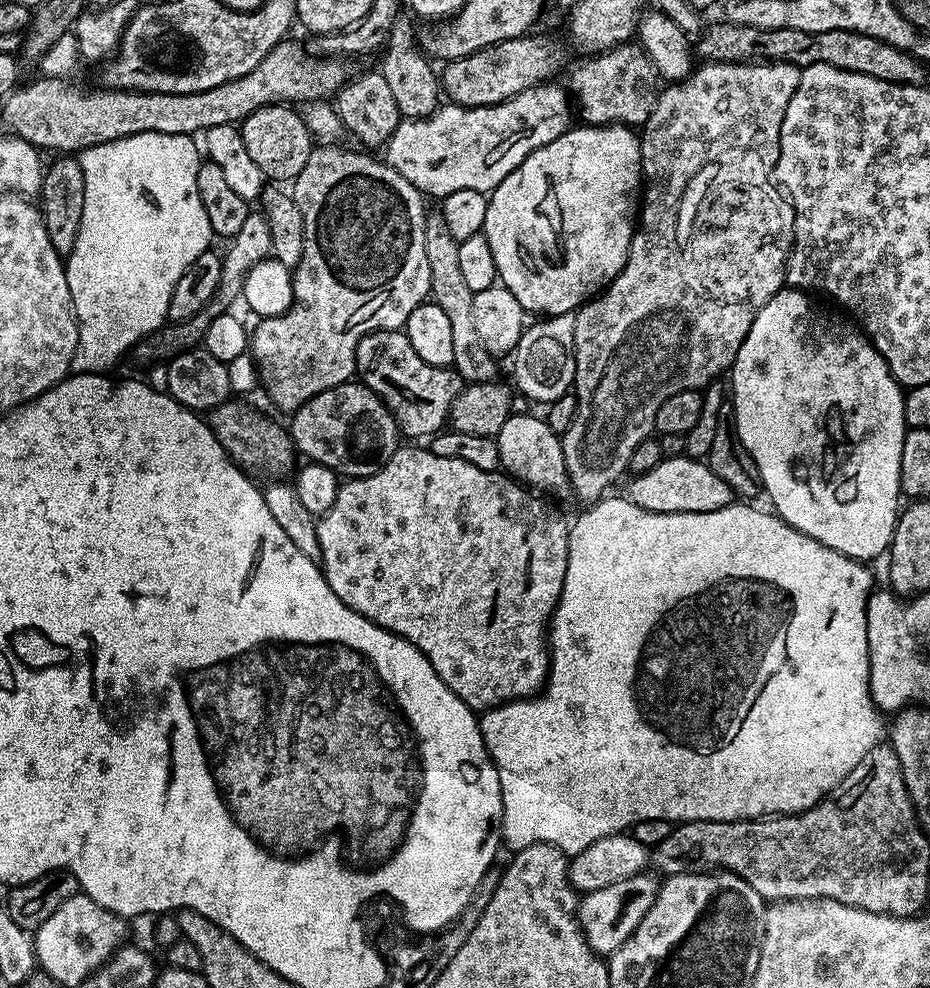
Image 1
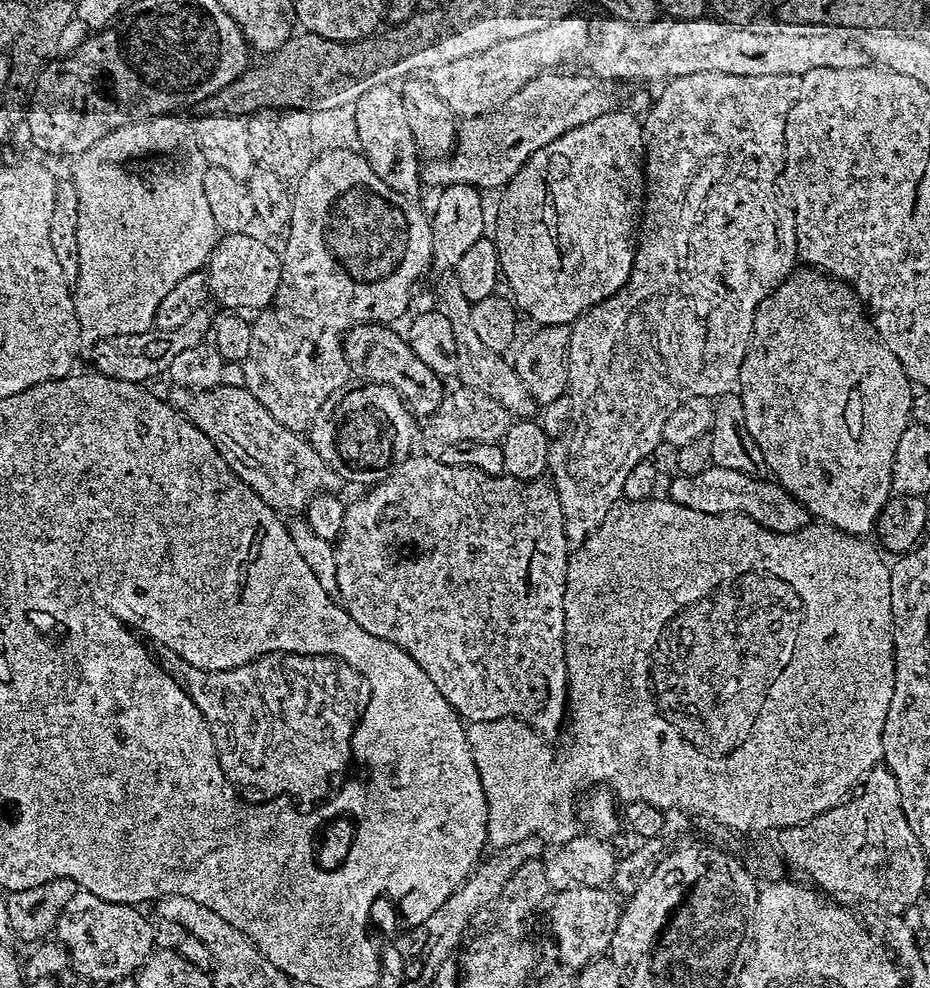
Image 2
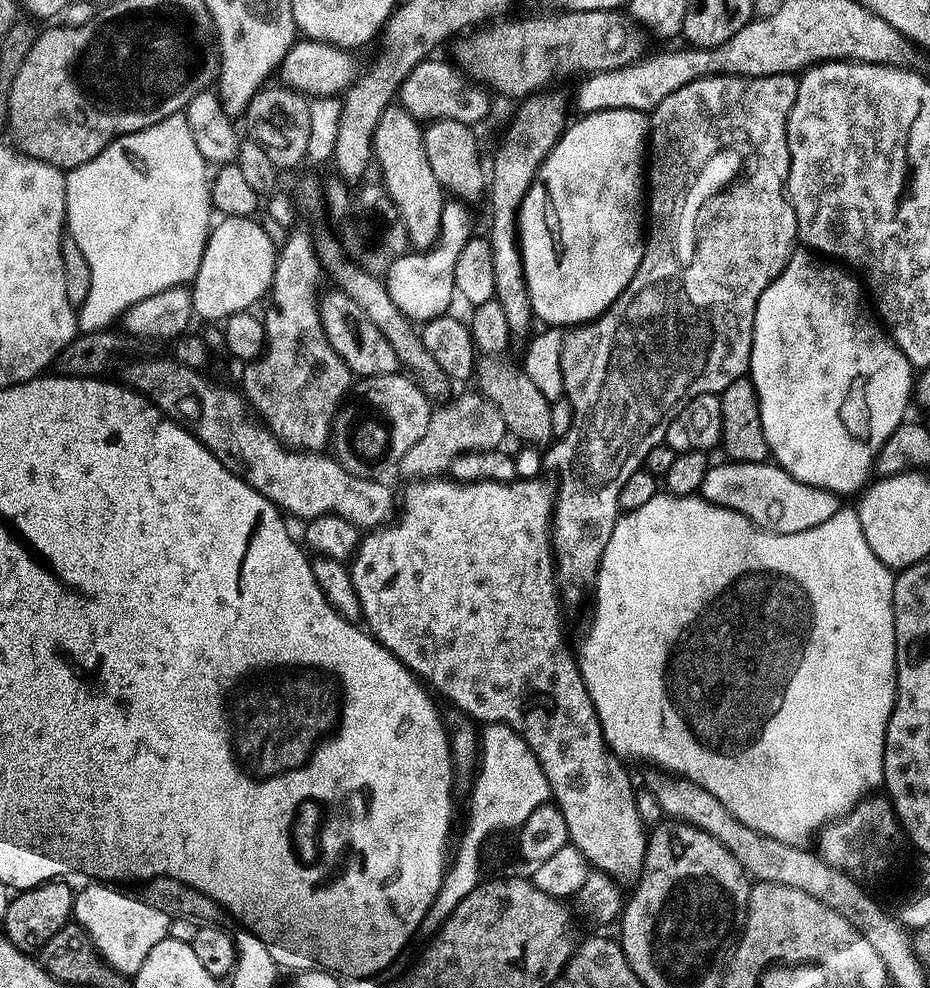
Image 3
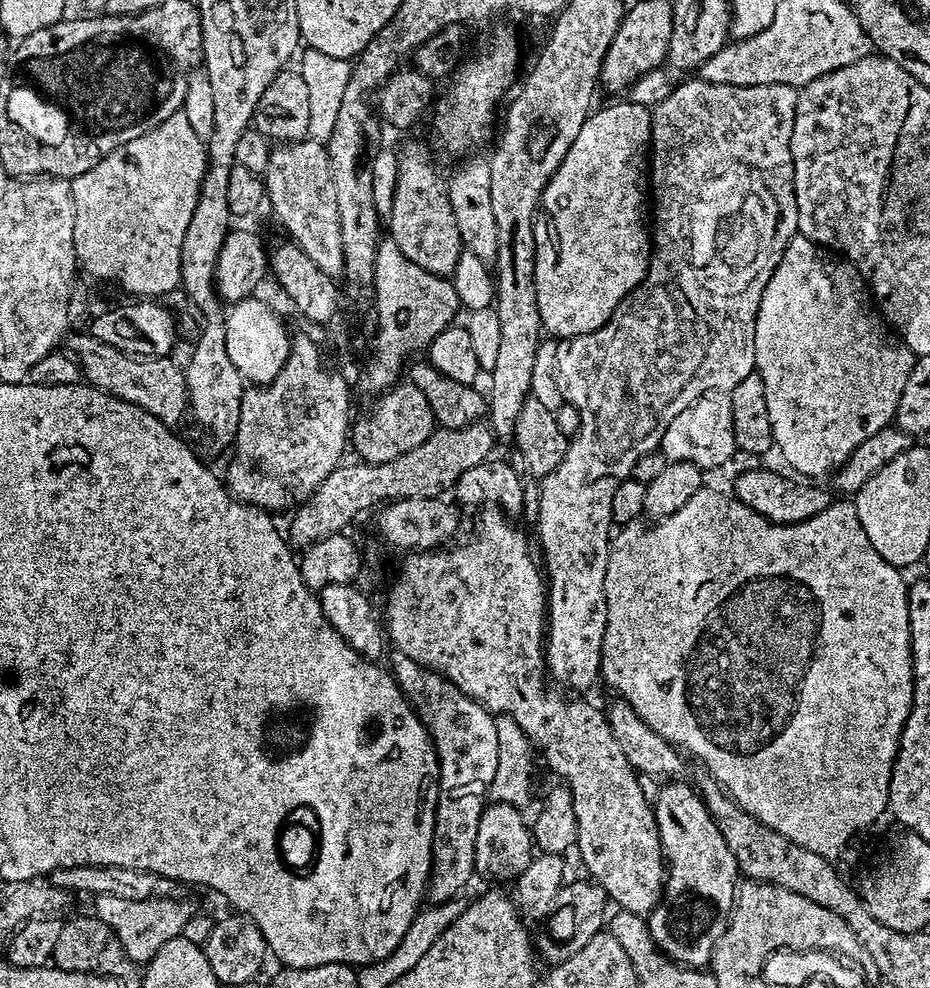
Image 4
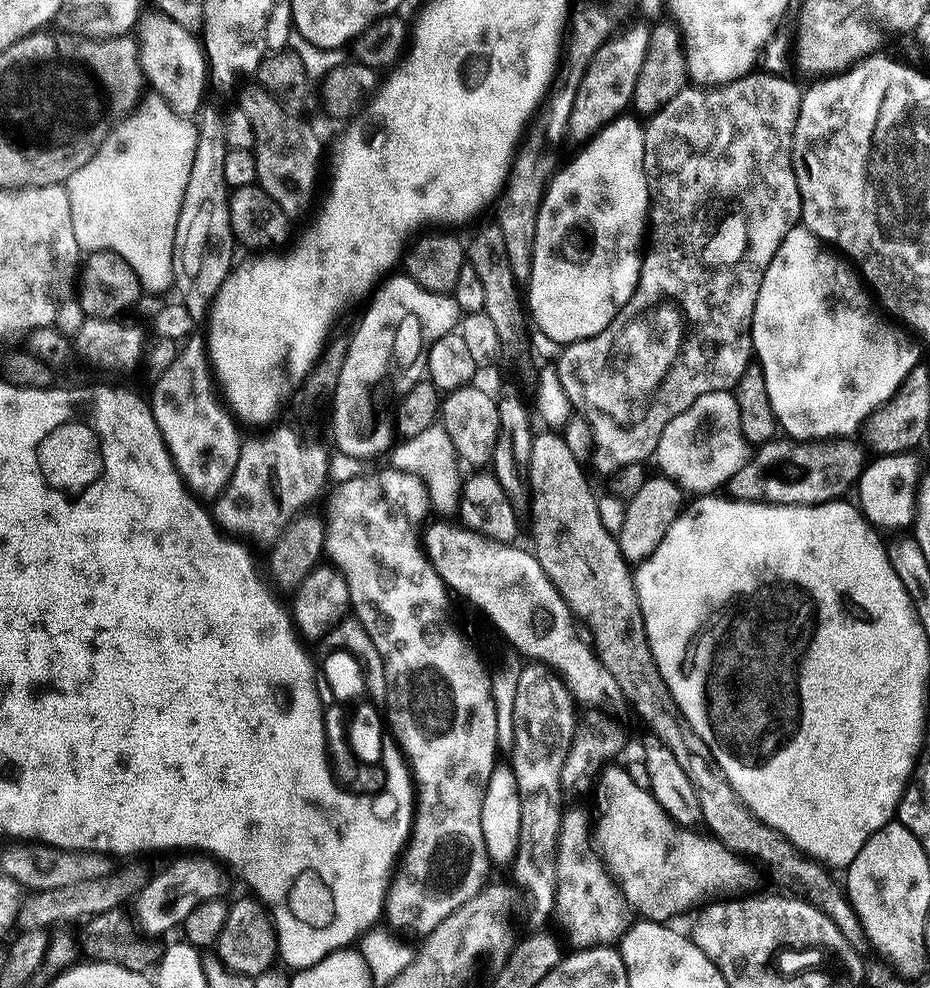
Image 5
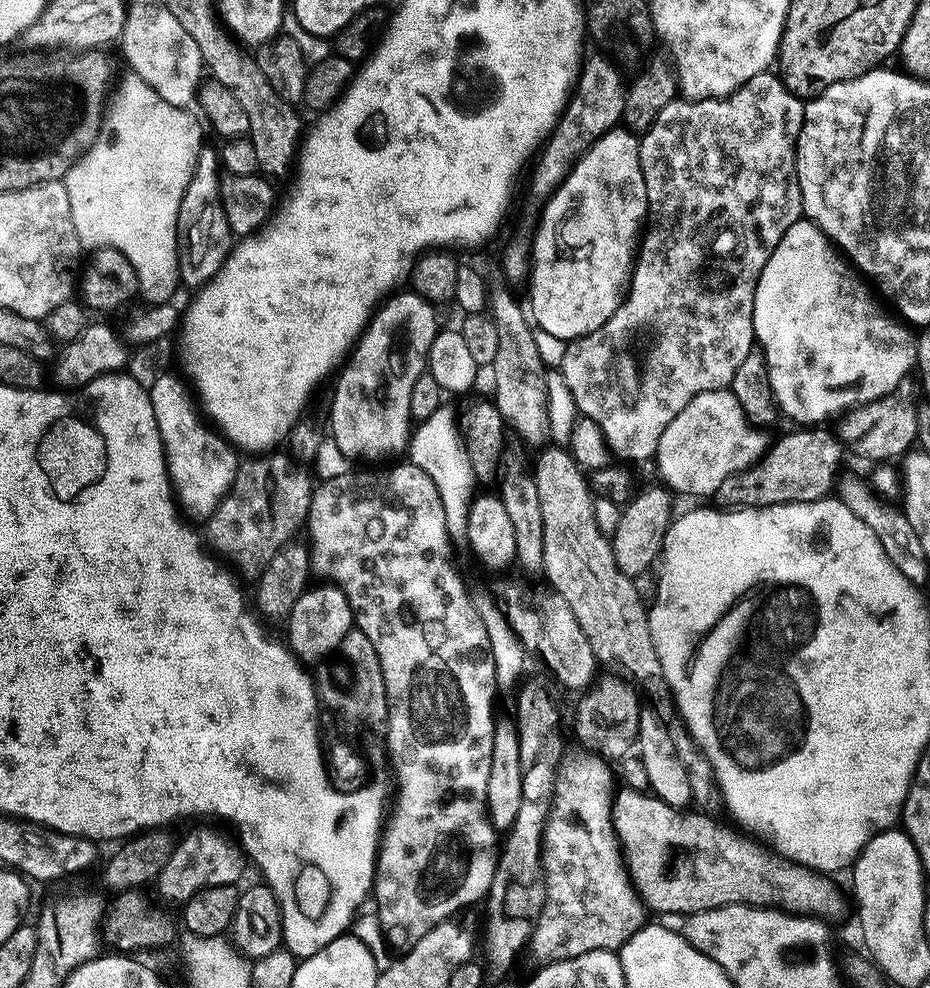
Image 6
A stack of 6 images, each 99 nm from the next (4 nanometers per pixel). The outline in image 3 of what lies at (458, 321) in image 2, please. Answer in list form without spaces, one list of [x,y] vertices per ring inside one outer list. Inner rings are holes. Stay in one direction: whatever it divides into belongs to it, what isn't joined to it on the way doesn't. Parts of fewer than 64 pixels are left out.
[[[504,358],[477,359],[474,364],[475,387],[479,395],[485,396],[498,410],[498,414],[502,414],[502,422],[511,435],[513,432],[520,442],[527,442],[532,446],[547,445],[553,439],[550,430],[552,401],[546,398],[546,394],[538,391],[538,386],[534,386],[530,378],[526,378],[523,367],[516,365],[515,368],[506,361]]]

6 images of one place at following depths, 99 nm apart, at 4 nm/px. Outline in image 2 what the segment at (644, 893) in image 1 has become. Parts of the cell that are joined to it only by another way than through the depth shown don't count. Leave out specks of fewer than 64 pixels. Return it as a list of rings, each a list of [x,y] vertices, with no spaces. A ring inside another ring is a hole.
[[[578,886],[578,890],[555,893],[547,904],[548,928],[552,931],[552,940],[556,943],[556,952],[562,963],[579,970],[590,961],[601,959],[611,949],[614,930],[618,930],[622,911],[621,901],[615,891],[607,887]]]

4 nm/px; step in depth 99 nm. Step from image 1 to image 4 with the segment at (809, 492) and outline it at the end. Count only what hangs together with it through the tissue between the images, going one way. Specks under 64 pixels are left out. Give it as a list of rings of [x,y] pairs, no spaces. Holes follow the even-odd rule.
[[[795,235],[786,246],[782,254],[782,262],[774,270],[766,290],[762,294],[762,302],[756,319],[756,371],[760,373],[762,382],[766,386],[766,406],[770,410],[770,426],[775,447],[780,448],[784,460],[796,472],[801,472],[801,477],[818,476],[822,472],[831,473],[833,470],[848,461],[851,454],[866,438],[878,434],[878,430],[889,427],[893,423],[896,407],[902,398],[902,390],[906,386],[906,378],[910,378],[910,370],[914,363],[912,351],[904,345],[899,335],[886,323],[880,315],[874,297],[865,281],[864,276],[858,271],[856,265],[847,258],[833,254],[829,249],[815,244],[802,235]]]

